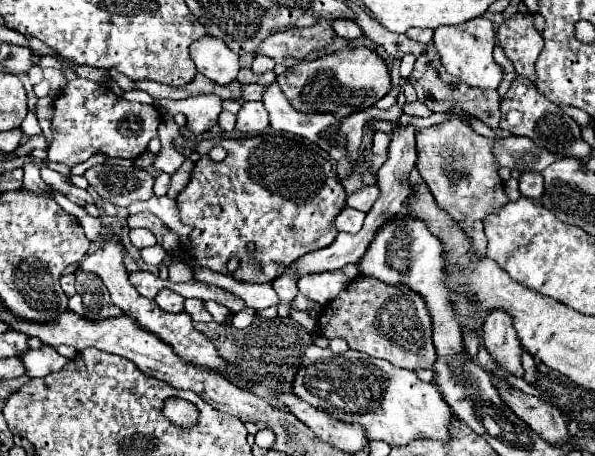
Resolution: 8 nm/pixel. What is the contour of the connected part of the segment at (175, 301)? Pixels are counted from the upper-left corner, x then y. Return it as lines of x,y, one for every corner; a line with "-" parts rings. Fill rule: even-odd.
161,289
155,297
155,303
163,309
163,311
171,311
171,313
179,313
183,311
183,297
171,289

